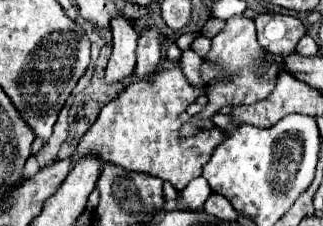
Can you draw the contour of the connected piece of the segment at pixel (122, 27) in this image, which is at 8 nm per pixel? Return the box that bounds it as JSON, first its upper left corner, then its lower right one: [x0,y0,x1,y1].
[105,18,139,84]

